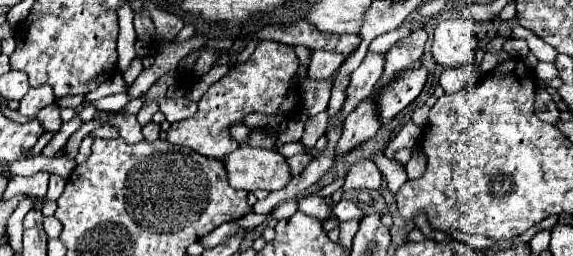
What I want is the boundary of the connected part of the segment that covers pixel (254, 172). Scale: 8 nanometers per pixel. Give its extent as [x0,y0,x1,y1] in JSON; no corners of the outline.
[222,147,290,191]

